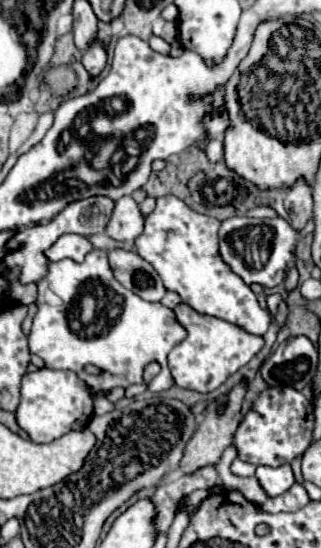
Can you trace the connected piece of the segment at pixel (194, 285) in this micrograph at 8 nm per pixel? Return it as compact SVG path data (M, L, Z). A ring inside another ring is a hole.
M167 194L157 198L157 208L145 218L145 230L135 240L135 250L161 276L167 290L181 296L185 304L201 314L217 316L239 324L249 334L263 336L271 324L269 310L263 310L253 290L223 262L219 254L219 220L191 210L183 200Z

